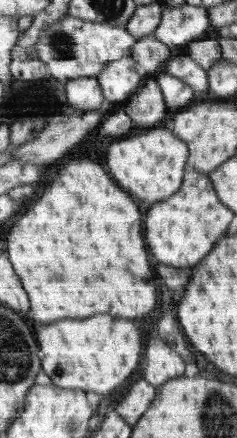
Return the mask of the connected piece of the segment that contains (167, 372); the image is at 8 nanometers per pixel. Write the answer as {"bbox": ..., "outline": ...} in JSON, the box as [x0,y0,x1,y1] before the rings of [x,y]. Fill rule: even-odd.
{"bbox":[143,339,186,389],"outline":[[[148,339],[146,363],[143,377],[155,385],[156,389],[164,386],[166,381],[184,375],[186,371],[184,359],[162,339]]]}

